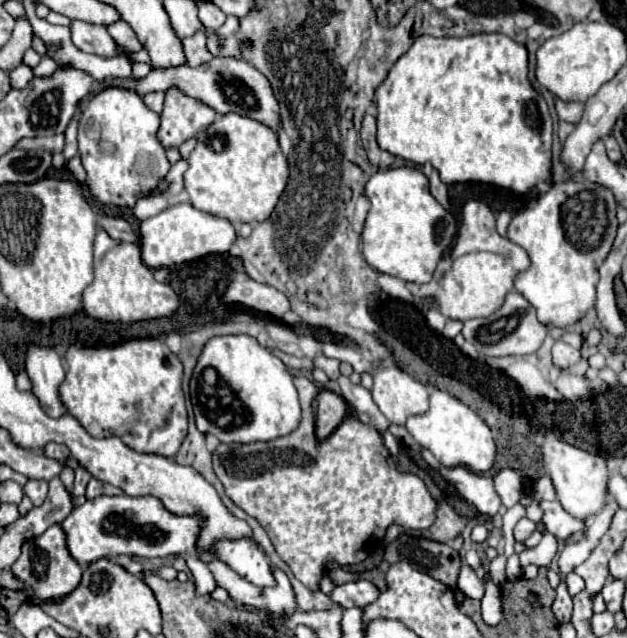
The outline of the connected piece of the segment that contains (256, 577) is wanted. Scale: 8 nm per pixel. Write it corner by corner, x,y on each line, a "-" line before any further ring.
252,537
220,539
210,547
210,553
236,571
242,579
258,587
274,587
272,565
262,547

